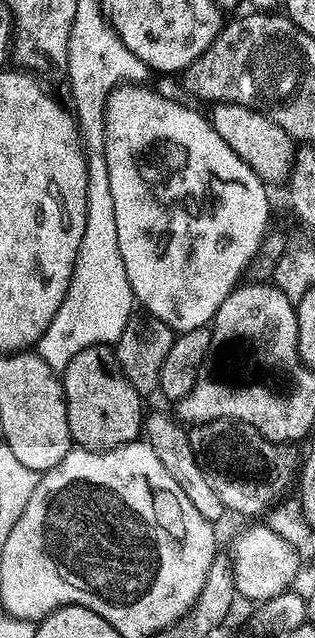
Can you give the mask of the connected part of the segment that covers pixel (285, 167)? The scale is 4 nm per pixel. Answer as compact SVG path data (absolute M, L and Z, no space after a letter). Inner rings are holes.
M215 103L211 111L214 112L209 112L208 118L214 124L216 133L224 137L224 145L228 145L228 149L232 149L232 153L236 153L236 157L248 165L248 169L255 171L263 183L285 184L289 180L296 156L296 141L284 129L280 129L276 121L235 103Z

